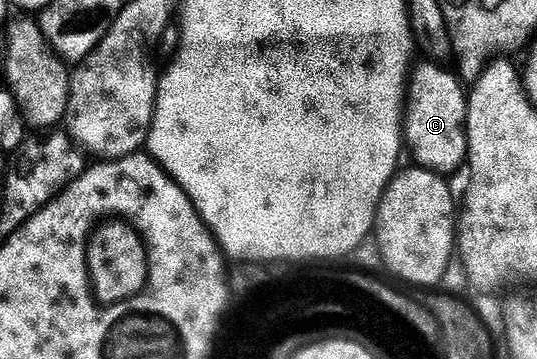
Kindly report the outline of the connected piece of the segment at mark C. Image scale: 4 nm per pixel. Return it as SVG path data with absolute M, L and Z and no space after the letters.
M440 63L421 64L412 69L407 85L407 103L403 113L403 140L413 151L418 165L428 168L431 172L450 174L457 167L466 163L469 155L469 133L465 130L465 120L469 117L469 101L462 81L452 71L440 68Z

